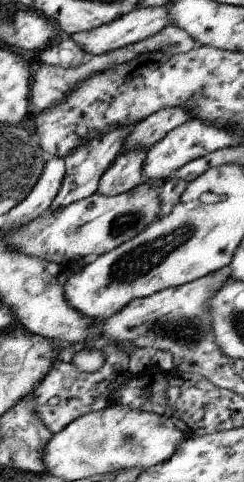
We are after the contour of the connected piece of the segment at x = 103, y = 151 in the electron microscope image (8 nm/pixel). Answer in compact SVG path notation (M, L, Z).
M126 125L119 129L109 131L107 134L93 137L84 146L74 148L69 154L64 156L64 175L59 190L55 198L48 206L49 211L56 211L72 202L87 198L96 192L98 180L112 160L121 152L122 142L125 135L132 129L133 125Z

